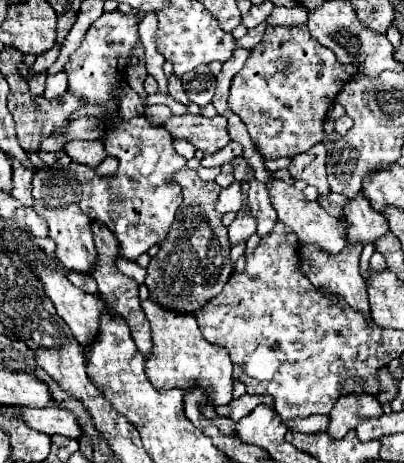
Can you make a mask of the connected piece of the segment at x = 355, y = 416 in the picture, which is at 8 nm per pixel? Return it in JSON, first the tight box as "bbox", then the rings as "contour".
{"bbox":[328,394,382,436],"contour":[[[344,394],[338,398],[330,412],[330,424],[328,434],[330,436],[346,436],[350,430],[354,430],[362,420],[366,418],[380,418],[382,406],[376,400],[376,396],[370,394]]]}

